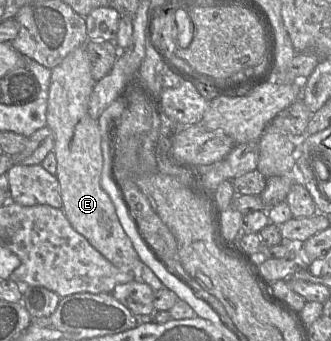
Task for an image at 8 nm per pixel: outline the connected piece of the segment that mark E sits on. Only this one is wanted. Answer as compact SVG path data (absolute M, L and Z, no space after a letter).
M86 43L51 69L46 116L47 126L55 138L53 150L63 212L74 230L114 266L122 271L136 271L142 262L118 219L113 202L101 186L102 137L98 121L88 114L89 99L95 84Z

